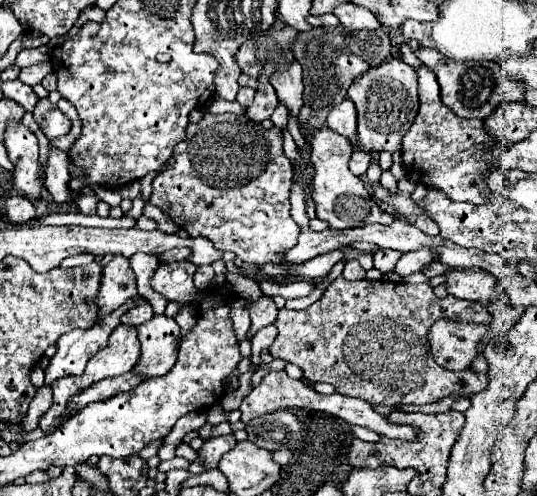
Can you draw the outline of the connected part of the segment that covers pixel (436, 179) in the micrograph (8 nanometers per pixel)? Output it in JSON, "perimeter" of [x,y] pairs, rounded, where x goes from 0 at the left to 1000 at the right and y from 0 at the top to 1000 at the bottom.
{"perimeter":[[[797,133],[771,137],[778,149],[778,198],[782,222],[764,254],[764,266],[749,282],[749,327],[756,351],[775,371],[816,375],[838,403],[860,403],[898,411],[912,395],[912,379],[898,363],[898,302],[883,290],[898,290],[901,258],[894,242],[853,238],[819,202],[819,177],[808,145]]]}

